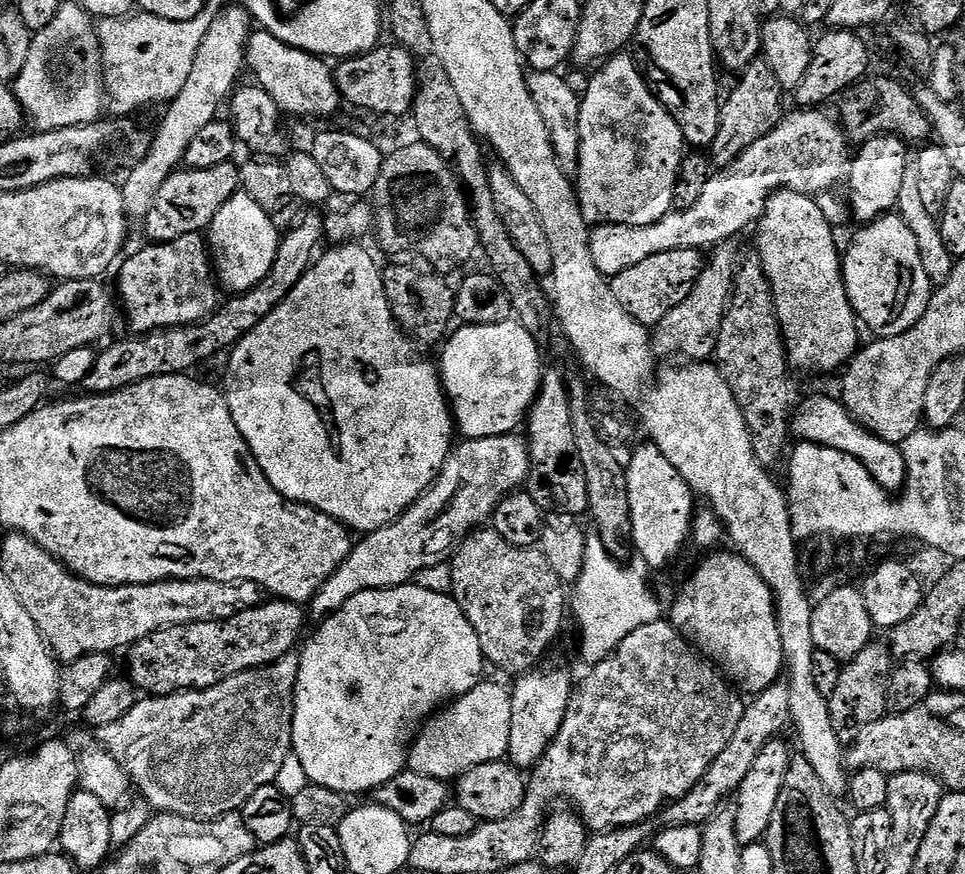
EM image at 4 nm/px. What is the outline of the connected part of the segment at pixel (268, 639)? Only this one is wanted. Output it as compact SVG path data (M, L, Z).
M272 598L269 601L269 604L260 604L257 608L248 608L245 612L238 613L233 620L217 618L203 620L197 624L179 624L173 628L163 628L142 638L127 649L127 679L141 693L148 696L169 696L177 690L209 688L234 674L264 668L267 664L276 664L297 647L296 639L299 638L300 631L304 628L305 609L299 604L293 604L291 600Z

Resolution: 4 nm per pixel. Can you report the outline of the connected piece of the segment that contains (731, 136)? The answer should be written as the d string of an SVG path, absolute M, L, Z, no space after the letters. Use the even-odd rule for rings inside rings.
M757 58L739 75L738 84L730 96L723 101L720 110L718 132L710 149L711 165L717 169L726 168L739 158L758 139L777 127L783 120L782 96L784 90L777 82L774 72L763 58Z

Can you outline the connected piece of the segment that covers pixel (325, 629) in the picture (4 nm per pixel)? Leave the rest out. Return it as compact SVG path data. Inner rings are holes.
M409 582L400 584L397 588L379 588L354 594L354 598L346 601L338 611L333 612L321 623L324 625L309 638L308 645L304 649L303 647L299 649L300 665L296 678L296 695L292 698L292 751L298 756L311 783L326 786L341 794L375 793L376 789L393 780L399 772L405 771L409 747L421 725L437 710L474 690L481 682L486 661L482 654L482 646L478 642L478 634L474 634L474 626L470 626L466 614L447 591L435 592L432 588L419 588L418 585L419 583Z

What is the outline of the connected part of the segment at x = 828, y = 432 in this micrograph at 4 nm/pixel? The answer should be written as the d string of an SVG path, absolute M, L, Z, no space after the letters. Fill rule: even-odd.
M808 396L800 412L799 439L801 441L852 455L869 471L878 486L884 488L889 494L901 491L907 478L906 462L903 460L901 449L890 442L879 440L871 432L865 432L837 397L835 400L832 396Z

